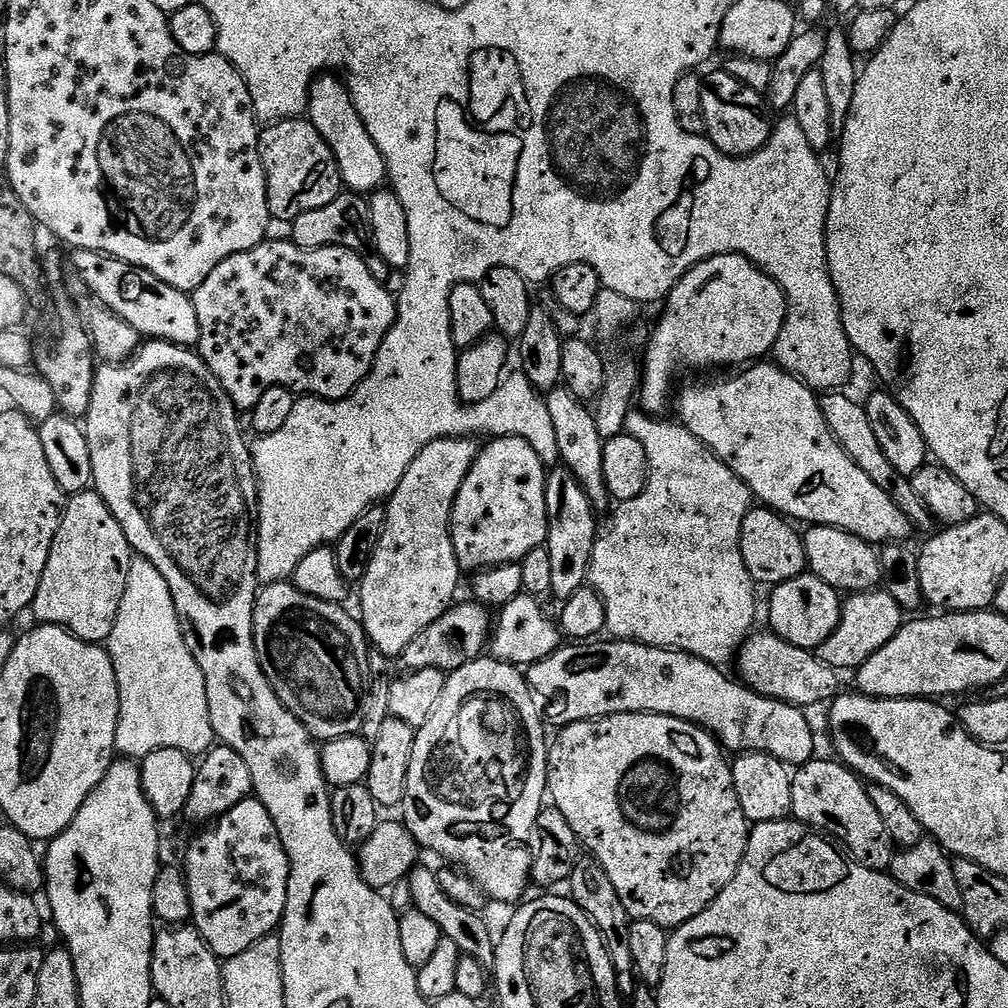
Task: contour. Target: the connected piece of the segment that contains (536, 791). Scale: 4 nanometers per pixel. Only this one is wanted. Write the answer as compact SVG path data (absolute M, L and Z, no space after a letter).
M481 658L470 661L457 672L447 673L447 677L438 706L428 721L416 729L402 822L421 849L429 848L445 856L448 859L445 861L467 872L491 899L512 906L530 888L532 879L534 852L530 845L548 791L546 724L536 698L528 688L525 673L517 665L504 664L495 658Z

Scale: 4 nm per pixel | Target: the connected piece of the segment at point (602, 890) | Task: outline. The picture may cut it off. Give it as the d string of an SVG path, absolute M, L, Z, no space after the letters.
M584 856L577 860L568 881L568 887L570 887L570 890L568 890L569 897L583 910L591 923L599 930L611 964L616 970L617 983L621 993L630 994L634 992L636 978L633 974L633 958L630 951L629 926L631 919L628 911L622 906L621 899L618 898L617 891L614 890L614 884L610 881L609 875L595 859Z

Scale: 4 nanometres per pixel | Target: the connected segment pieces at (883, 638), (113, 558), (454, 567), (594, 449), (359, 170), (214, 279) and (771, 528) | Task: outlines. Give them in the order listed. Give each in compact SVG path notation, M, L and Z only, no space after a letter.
M869 590L849 595L843 601L840 621L834 634L830 634L830 638L826 638L826 642L819 646L819 658L821 662L837 670L861 668L871 656L882 650L882 646L886 646L886 642L890 642L890 638L894 638L894 634L898 634L905 622L904 609L898 606L898 602L894 602L894 598L890 598L888 592Z
M94 490L75 493L62 509L58 534L50 546L50 558L32 603L31 615L36 615L40 624L56 624L87 644L103 645L110 630L114 630L118 606L122 606L122 594L126 594L126 582L133 559L130 542L126 534L122 534L122 526L118 526L104 499Z
M447 436L446 438L438 438L434 442L430 442L426 446L426 450L422 450L422 454L418 454L418 458L414 458L414 462L410 462L410 470L406 470L406 474L402 474L402 482L398 482L398 486L386 501L384 528L381 530L377 545L374 546L368 564L365 566L365 574L358 583L358 589L360 589L360 612L358 611L358 619L369 645L384 656L398 658L402 655L406 650L406 646L410 646L410 642L414 642L414 638L418 638L418 634L422 634L422 630L426 630L426 626L430 626L430 622L438 622L438 618L442 618L442 614L446 614L446 610L451 608L457 599L456 587L460 584L462 569L458 558L454 554L452 507L458 498L458 490L462 490L462 482L466 482L466 474L470 470L470 466L474 466L476 455L480 453L481 445L476 443L475 439L466 436Z
M563 386L553 388L547 393L546 399L550 419L553 420L554 430L558 433L558 450L563 465L572 471L574 478L578 478L593 508L603 510L607 504L610 504L610 497L606 490L606 478L602 478L602 450L605 439L599 436L593 409Z
M321 74L312 81L312 89L308 92L306 116L312 121L318 134L322 134L326 146L330 146L340 171L343 187L357 194L371 194L383 185L380 183L385 183L388 167L382 150L374 146L374 138L370 138L370 130L366 130L354 106L352 95L339 79L336 81L332 76L335 75Z
M267 241L246 250L242 254L234 254L226 258L191 293L194 302L194 310L198 314L198 330L200 342L198 351L200 357L206 362L206 366L218 378L222 390L231 398L232 404L238 410L251 410L262 398L262 394L271 388L289 388L293 394L307 394L321 400L344 400L351 396L356 387L370 374L374 358L386 338L386 334L392 328L396 320L397 297L384 289L382 281L374 278L374 274L368 269L367 259L359 252L351 252L349 248L300 248L297 244L286 241Z
M768 506L753 507L742 522L742 562L746 562L746 570L750 570L757 585L775 586L782 582L790 582L790 578L805 575L808 559L804 549L803 535L795 532L793 525L779 512L772 511Z

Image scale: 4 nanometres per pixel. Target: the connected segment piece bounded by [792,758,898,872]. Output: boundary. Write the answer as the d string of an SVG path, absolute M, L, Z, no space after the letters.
M813 758L807 764L799 765L792 772L792 816L801 824L808 824L817 832L835 838L846 849L847 855L862 866L875 872L888 872L898 849L892 843L890 830L886 830L886 825L874 807L874 802L870 802L865 781L843 762L837 762L835 759L832 759L833 761L820 759Z

